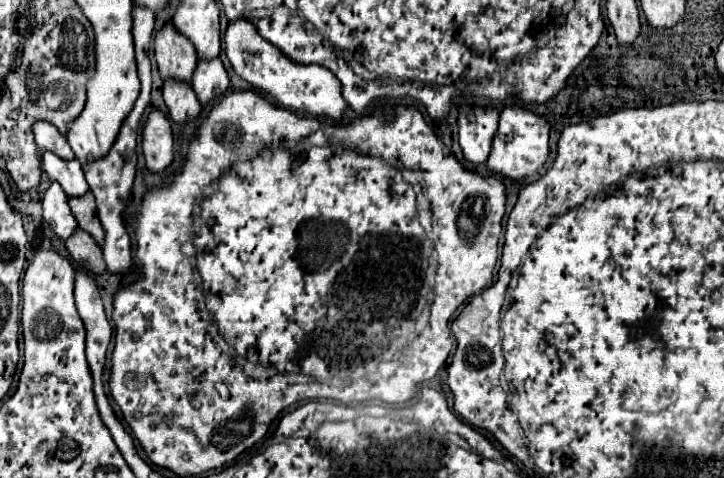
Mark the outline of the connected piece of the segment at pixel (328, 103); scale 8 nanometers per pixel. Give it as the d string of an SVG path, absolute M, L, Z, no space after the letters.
M248 20L232 22L226 30L224 42L226 42L226 56L234 72L246 82L250 82L262 94L270 94L280 106L294 110L298 114L314 116L314 118L326 116L332 122L342 120L346 102L340 94L340 82L330 70L318 64L302 66L302 64L288 60L276 46L266 42Z

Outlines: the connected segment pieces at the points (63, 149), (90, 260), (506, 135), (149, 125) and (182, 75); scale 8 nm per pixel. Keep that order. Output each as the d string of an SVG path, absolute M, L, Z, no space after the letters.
M38 122L34 126L34 138L36 138L36 146L40 152L54 152L62 160L74 158L74 152L72 152L72 148L68 148L66 138L52 124Z
M78 228L76 234L72 234L66 240L66 250L72 256L72 260L78 266L82 266L86 272L90 272L92 276L98 276L98 274L102 274L106 270L100 246L84 230Z
M518 106L504 108L500 114L500 126L494 136L490 158L486 162L490 174L504 176L510 180L526 180L526 178L534 176L538 172L538 168L542 168L542 164L546 162L548 152L550 152L548 132L550 132L550 126L540 116L536 116L524 108L518 108Z
M152 112L142 132L142 152L150 172L166 172L174 160L172 128L162 112Z
M166 24L154 40L154 56L158 62L160 78L162 80L178 80L178 82L192 82L196 70L196 52L192 52L192 44L178 36L172 24Z

